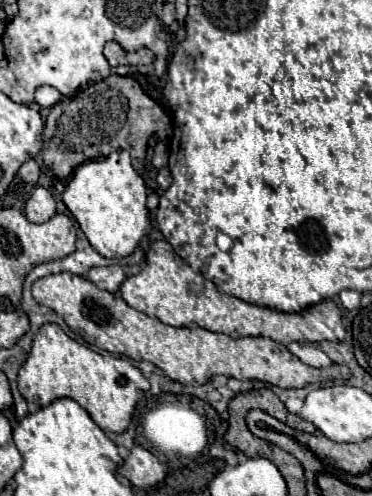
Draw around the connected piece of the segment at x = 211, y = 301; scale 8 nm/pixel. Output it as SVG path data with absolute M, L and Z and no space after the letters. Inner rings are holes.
M156 240L146 256L146 266L140 274L130 276L120 286L122 298L150 318L158 318L170 326L200 326L210 332L222 332L232 338L240 336L262 336L272 338L284 346L290 342L324 342L344 340L346 330L342 324L342 312L332 300L324 300L298 314L284 314L270 308L260 308L234 296L220 292L212 282L204 280L202 274L194 272L166 240Z

